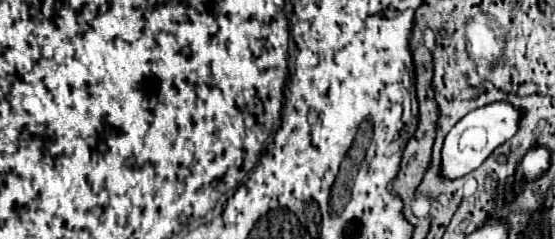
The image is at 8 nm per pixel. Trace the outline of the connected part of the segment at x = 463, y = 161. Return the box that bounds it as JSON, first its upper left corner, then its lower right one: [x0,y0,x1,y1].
[439,101,519,179]

